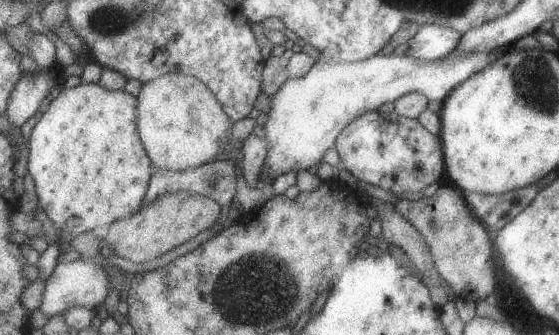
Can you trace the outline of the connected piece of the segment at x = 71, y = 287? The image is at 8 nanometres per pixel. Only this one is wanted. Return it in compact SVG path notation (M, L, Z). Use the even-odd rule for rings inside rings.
M82 258L75 262L60 262L45 284L39 308L49 317L64 315L74 307L98 309L98 306L104 305L108 294L110 294L110 276L102 266L83 261Z

